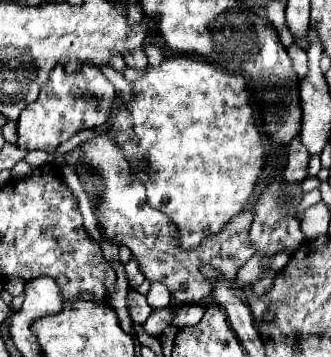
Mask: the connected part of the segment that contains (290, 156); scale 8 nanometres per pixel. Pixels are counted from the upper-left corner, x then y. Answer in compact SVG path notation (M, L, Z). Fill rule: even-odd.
M295 137L287 147L287 165L283 178L288 183L300 183L308 177L308 163L310 155L301 144L299 137Z

